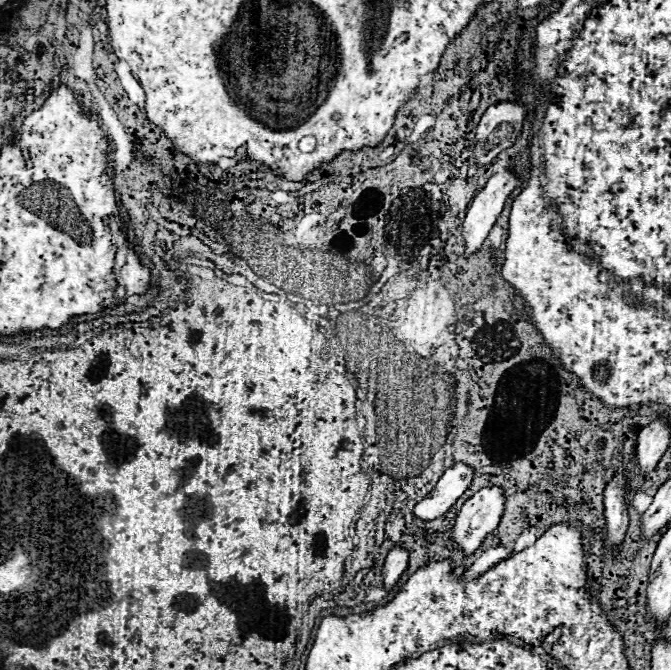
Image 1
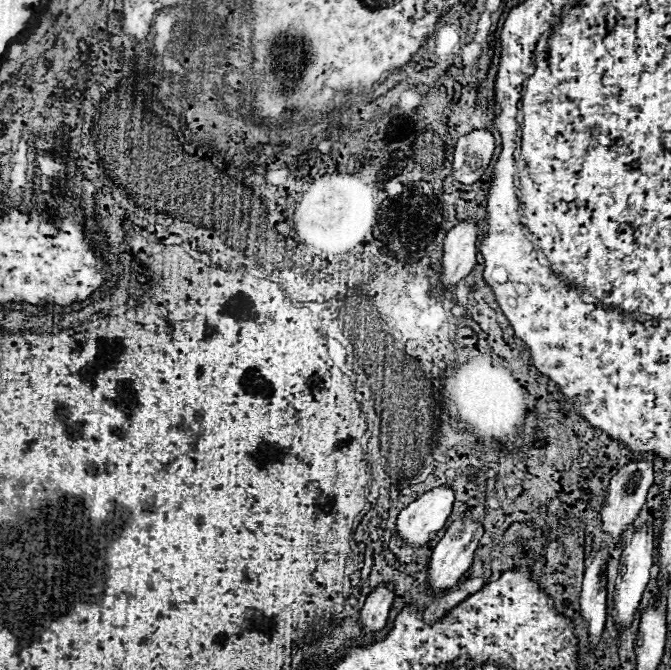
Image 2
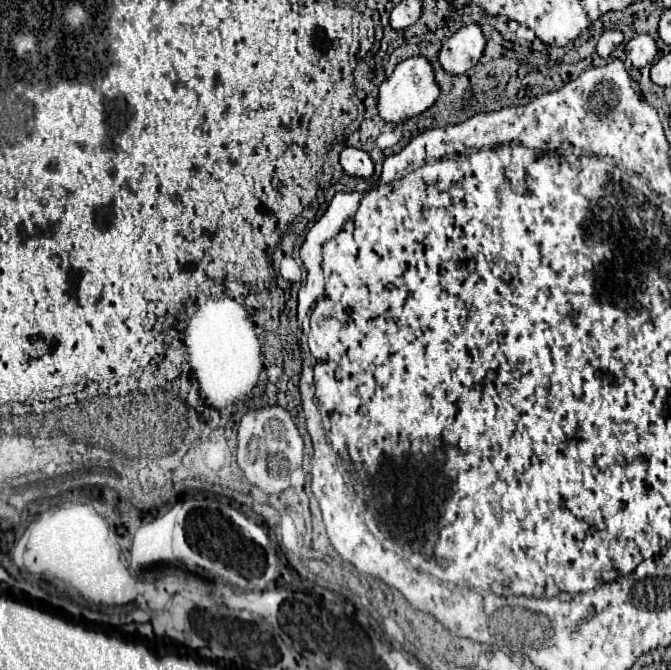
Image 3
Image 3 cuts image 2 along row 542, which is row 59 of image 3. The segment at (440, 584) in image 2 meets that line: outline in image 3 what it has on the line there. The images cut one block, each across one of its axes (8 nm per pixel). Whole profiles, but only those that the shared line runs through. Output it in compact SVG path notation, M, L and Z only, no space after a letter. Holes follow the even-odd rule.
M468 24L454 32L450 38L446 38L438 54L438 62L450 74L464 74L482 58L484 46L486 40L482 36L480 26Z

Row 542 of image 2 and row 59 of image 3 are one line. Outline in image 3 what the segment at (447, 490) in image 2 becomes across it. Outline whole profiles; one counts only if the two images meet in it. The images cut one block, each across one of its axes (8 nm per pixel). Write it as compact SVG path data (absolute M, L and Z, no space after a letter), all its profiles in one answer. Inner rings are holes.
M424 56L408 58L396 66L394 74L388 80L382 82L378 92L378 114L384 122L402 122L406 118L418 116L424 110L428 110L438 96L440 96L440 88L434 80L434 70L430 62Z

